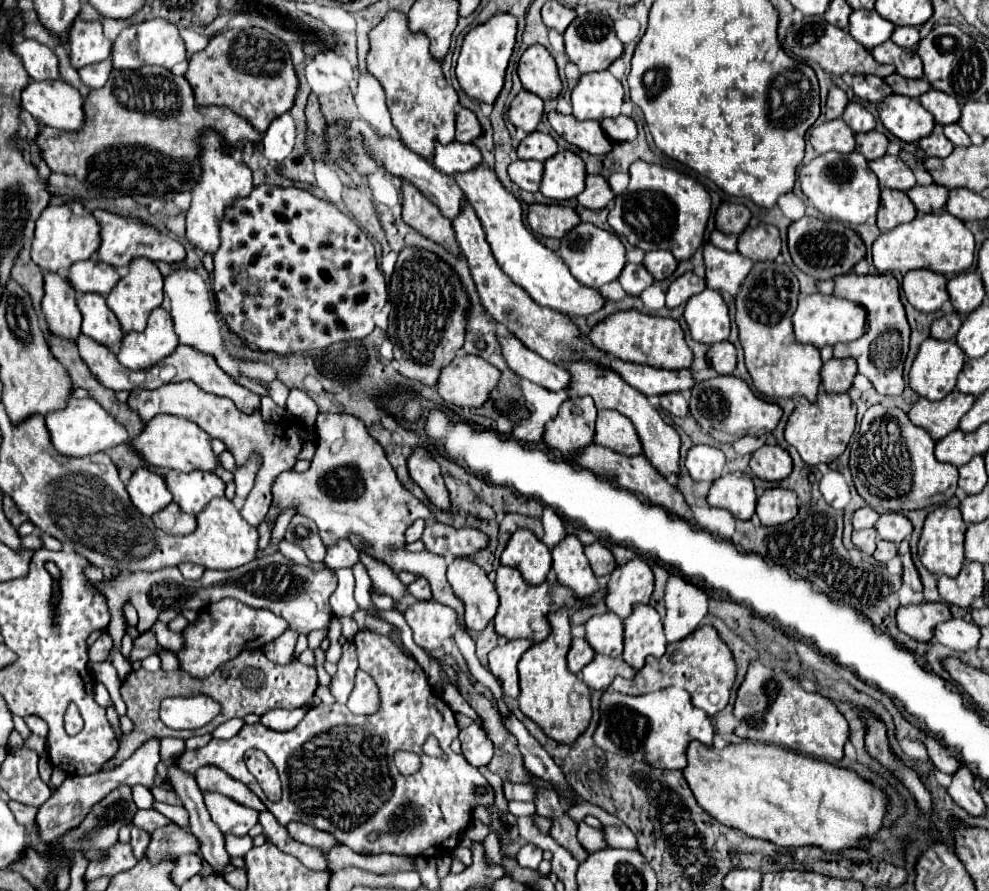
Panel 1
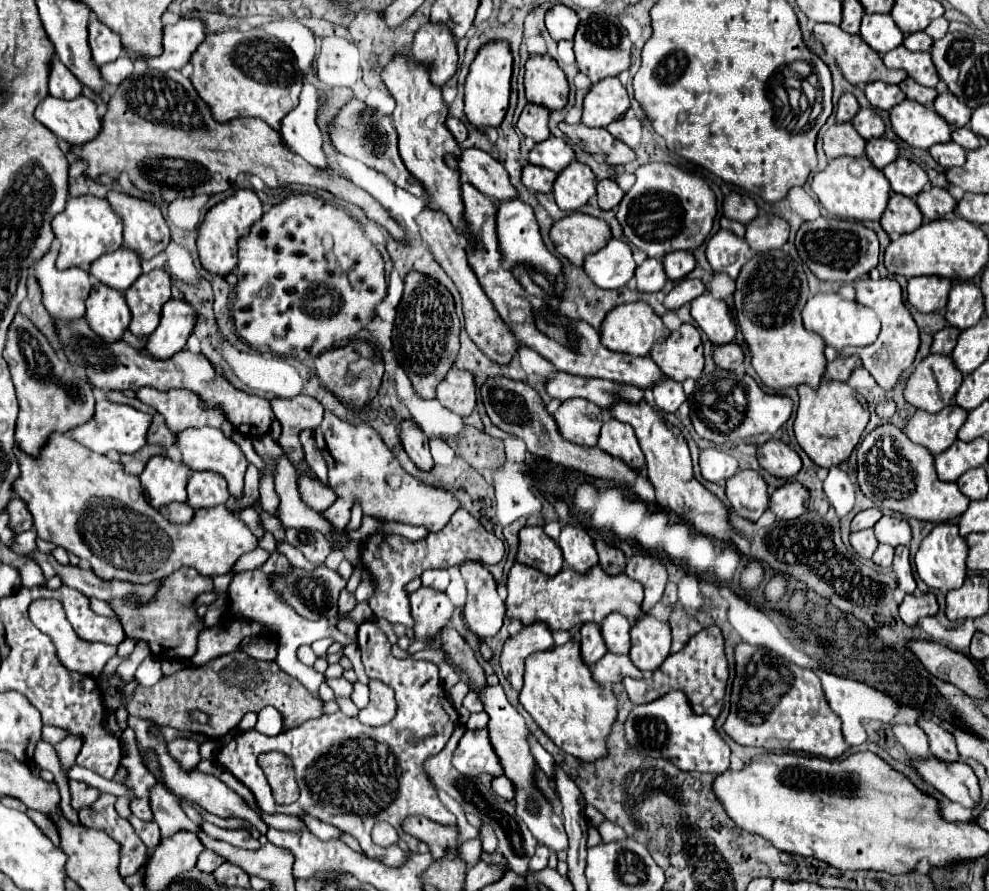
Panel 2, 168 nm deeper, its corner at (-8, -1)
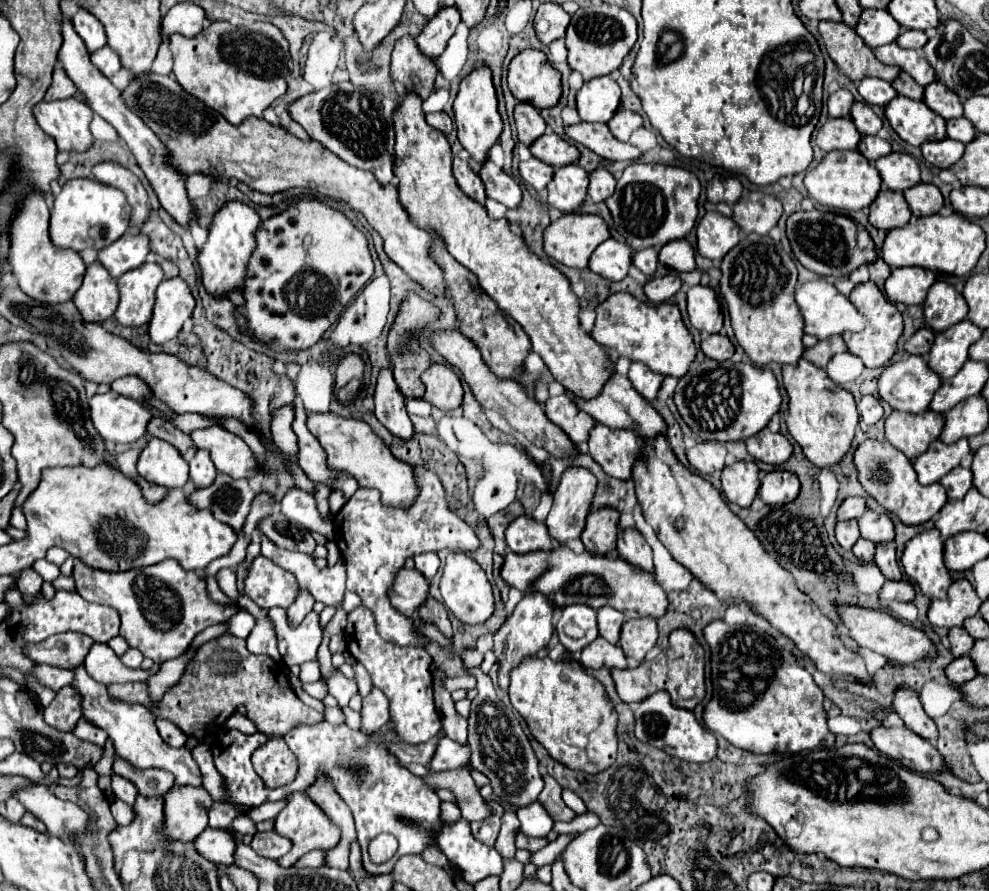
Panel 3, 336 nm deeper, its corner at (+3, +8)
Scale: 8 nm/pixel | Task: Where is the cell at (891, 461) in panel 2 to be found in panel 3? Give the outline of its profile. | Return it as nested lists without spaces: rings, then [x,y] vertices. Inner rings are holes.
[[[886,440],[862,442],[854,454],[854,464],[856,464],[864,490],[878,504],[882,504],[888,512],[896,514],[906,526],[918,526],[918,524],[932,520],[948,500],[946,492],[940,484],[932,484],[932,486],[918,484],[912,462],[900,450],[890,446]]]

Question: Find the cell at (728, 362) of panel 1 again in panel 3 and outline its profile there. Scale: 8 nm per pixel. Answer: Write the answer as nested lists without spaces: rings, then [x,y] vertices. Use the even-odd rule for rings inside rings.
[[[712,334],[706,340],[702,340],[702,352],[706,354],[706,358],[724,362],[724,360],[732,358],[734,344],[724,334]]]

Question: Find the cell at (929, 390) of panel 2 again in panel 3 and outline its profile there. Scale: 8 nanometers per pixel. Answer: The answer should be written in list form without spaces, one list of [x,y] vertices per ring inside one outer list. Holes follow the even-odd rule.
[[[908,356],[908,358],[902,358],[884,368],[884,372],[878,378],[878,398],[888,402],[892,406],[892,410],[920,414],[920,412],[928,410],[928,404],[932,402],[932,396],[940,388],[940,384],[942,384],[942,380],[938,378],[938,374],[934,374],[928,368],[926,358]]]

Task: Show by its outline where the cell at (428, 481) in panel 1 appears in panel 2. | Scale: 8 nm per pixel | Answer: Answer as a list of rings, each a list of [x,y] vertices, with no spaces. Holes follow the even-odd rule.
[[[405,421],[403,431],[401,431],[401,443],[411,457],[411,461],[421,469],[421,471],[431,471],[435,461],[429,453],[429,437],[413,423]]]

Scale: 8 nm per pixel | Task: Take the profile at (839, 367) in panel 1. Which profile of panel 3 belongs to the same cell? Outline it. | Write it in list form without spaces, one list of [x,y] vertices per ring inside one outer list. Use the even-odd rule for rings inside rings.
[[[830,336],[826,340],[820,340],[816,346],[812,348],[806,348],[804,350],[804,358],[810,360],[812,364],[820,366],[820,368],[826,368],[828,360],[836,354],[836,352],[844,352],[846,350],[846,344],[842,340],[842,336]]]

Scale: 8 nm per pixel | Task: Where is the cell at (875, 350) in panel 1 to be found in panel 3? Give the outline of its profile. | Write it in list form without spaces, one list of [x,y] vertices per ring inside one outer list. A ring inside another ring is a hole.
[[[874,282],[858,284],[848,298],[856,306],[856,310],[864,312],[868,318],[868,324],[862,332],[844,332],[842,334],[844,342],[848,346],[848,352],[860,356],[866,368],[884,366],[892,358],[892,354],[896,350],[896,340],[902,334],[902,314],[896,310],[896,306],[892,302],[886,300],[886,296],[878,290],[878,286]]]

